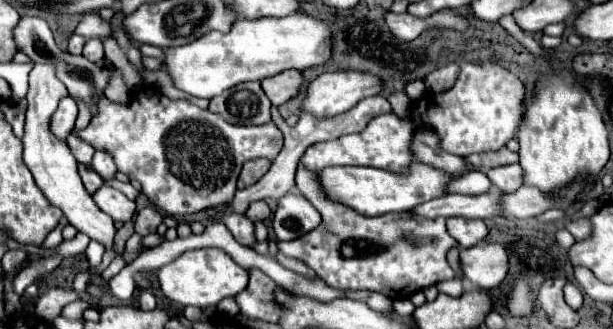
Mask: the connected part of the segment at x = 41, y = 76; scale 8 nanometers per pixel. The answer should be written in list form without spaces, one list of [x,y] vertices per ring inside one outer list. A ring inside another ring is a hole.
[[[35,64],[35,68],[31,70],[29,94],[27,94],[29,106],[27,106],[25,136],[23,136],[23,146],[25,146],[23,162],[31,170],[37,186],[45,194],[45,198],[65,214],[65,218],[71,222],[71,226],[75,226],[79,232],[87,234],[91,240],[97,240],[105,246],[103,262],[97,268],[88,269],[76,275],[73,289],[77,293],[81,293],[85,291],[90,278],[94,275],[100,275],[111,264],[111,260],[117,256],[115,248],[113,248],[117,228],[113,224],[113,218],[109,218],[103,210],[99,210],[99,206],[93,202],[91,194],[85,190],[81,176],[77,172],[77,160],[73,158],[71,150],[63,142],[57,142],[57,138],[53,138],[53,132],[49,130],[49,118],[57,110],[59,100],[65,96],[69,96],[69,92],[67,92],[65,84],[59,82],[59,78],[55,76],[53,64]]]

